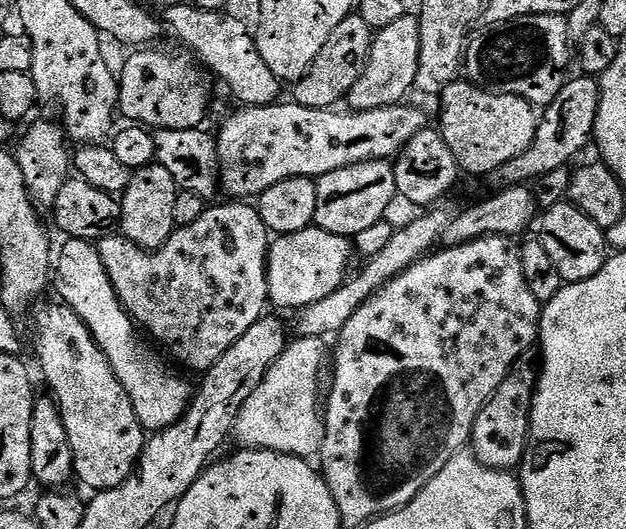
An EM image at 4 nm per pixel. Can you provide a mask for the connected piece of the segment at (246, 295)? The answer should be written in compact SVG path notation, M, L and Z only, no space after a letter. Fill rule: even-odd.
M211 204L196 223L177 226L159 249L144 249L125 235L103 235L96 241L122 305L159 346L170 348L169 356L175 362L178 360L183 370L211 369L216 359L220 359L220 355L224 355L224 351L228 351L228 347L232 347L232 343L236 343L236 339L240 339L240 335L268 309L266 254L271 238L253 204L230 204L234 205Z

